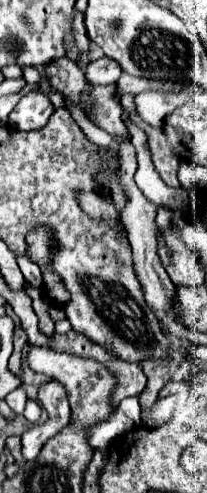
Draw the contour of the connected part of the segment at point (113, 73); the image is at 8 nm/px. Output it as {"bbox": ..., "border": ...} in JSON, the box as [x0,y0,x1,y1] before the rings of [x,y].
{"bbox":[85,58,121,86],"border":[[[99,58],[99,60],[93,60],[87,70],[85,70],[85,78],[91,86],[109,86],[109,84],[115,84],[121,76],[121,68],[115,60],[111,58]]]}

